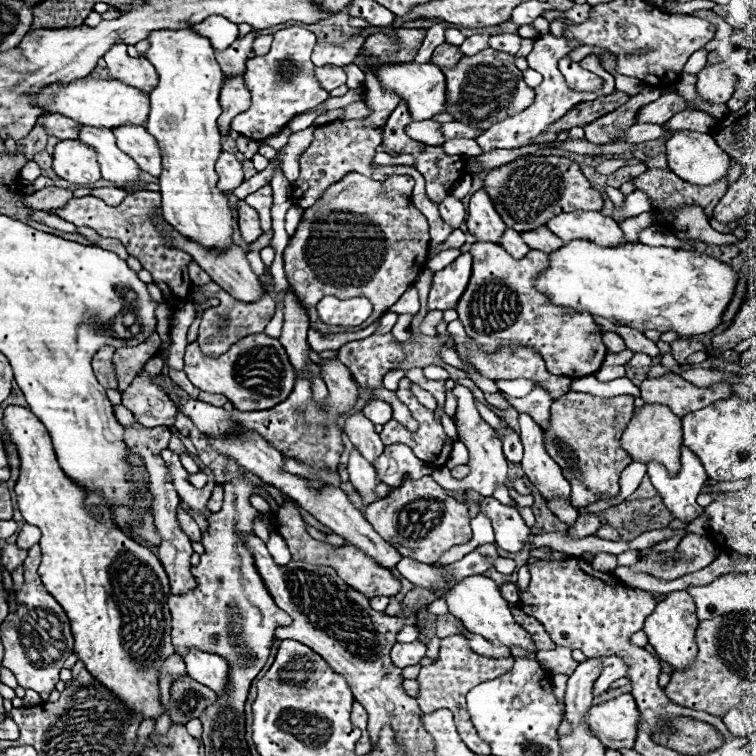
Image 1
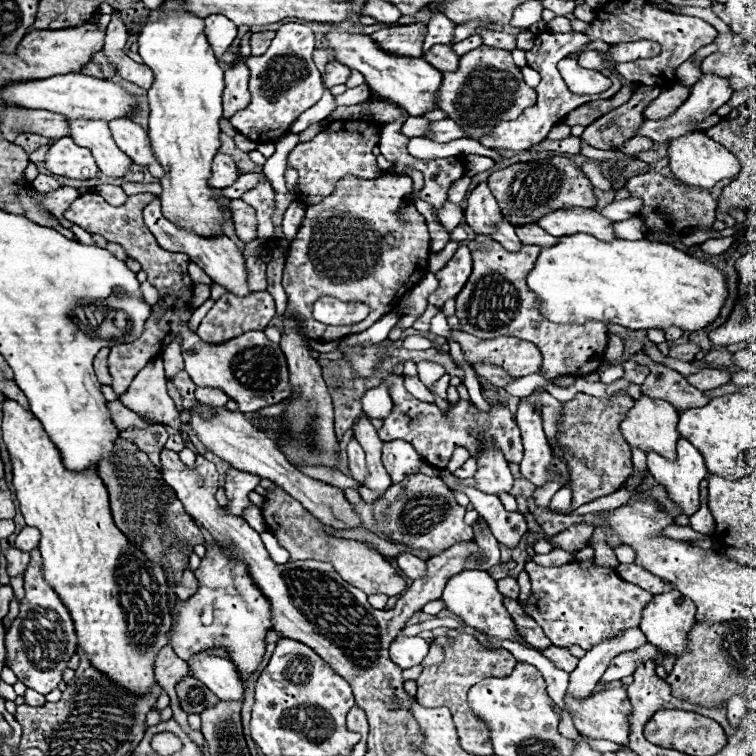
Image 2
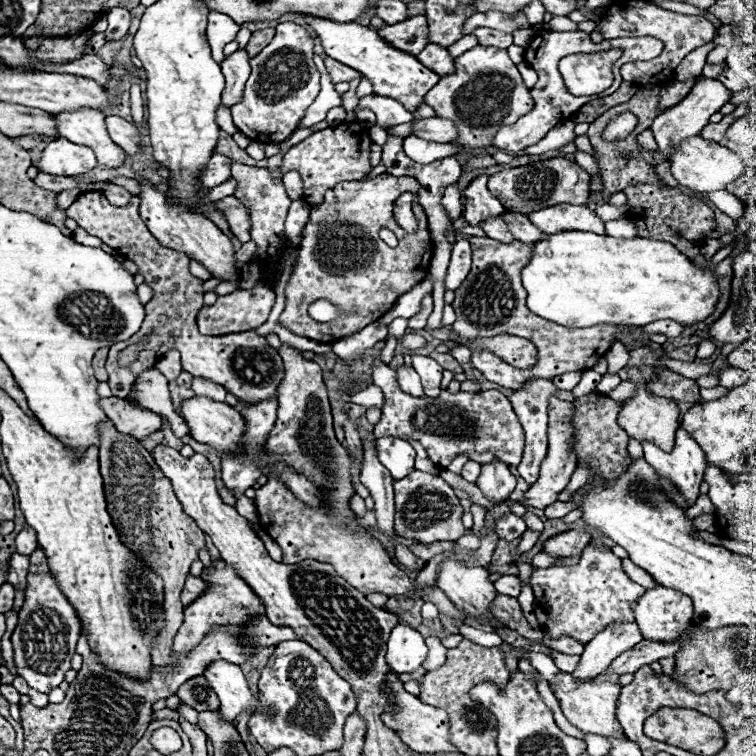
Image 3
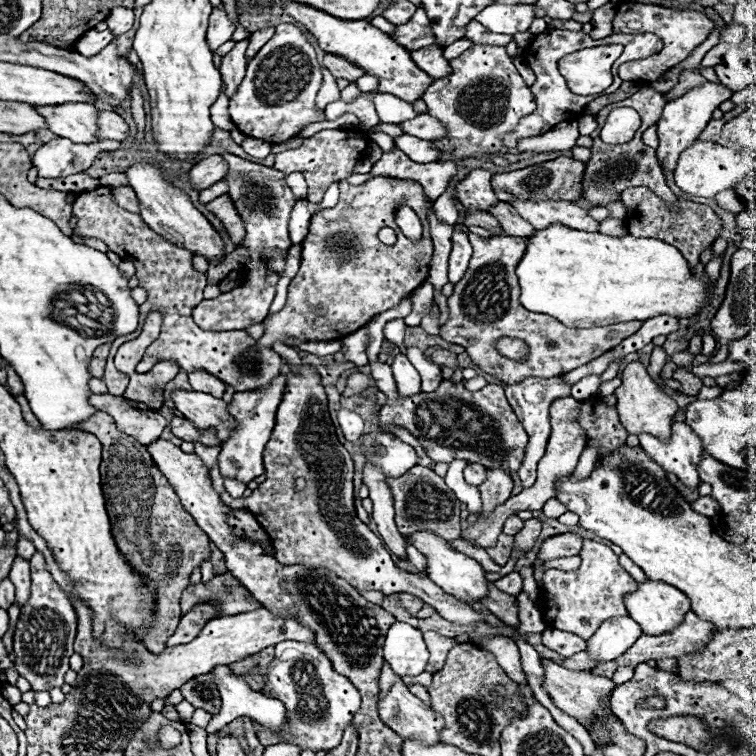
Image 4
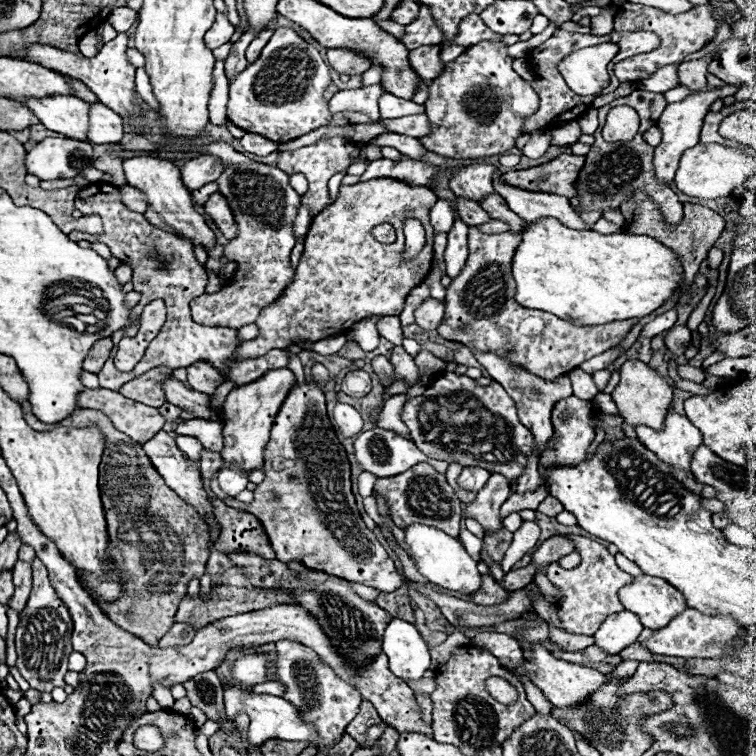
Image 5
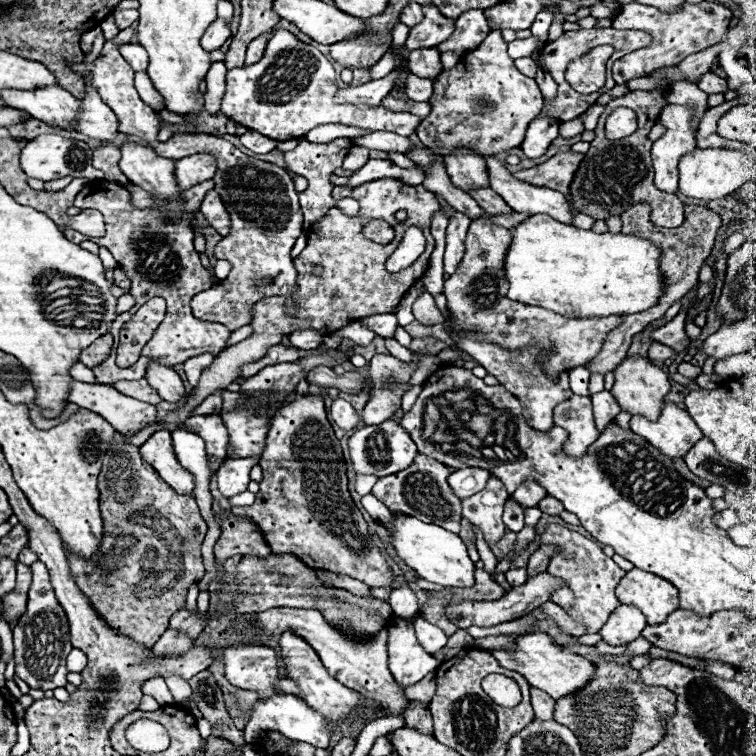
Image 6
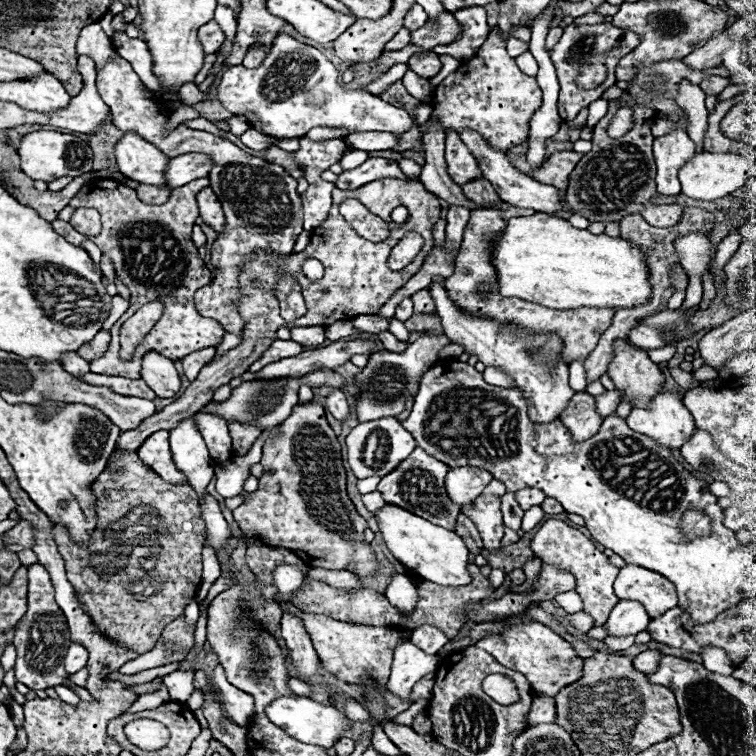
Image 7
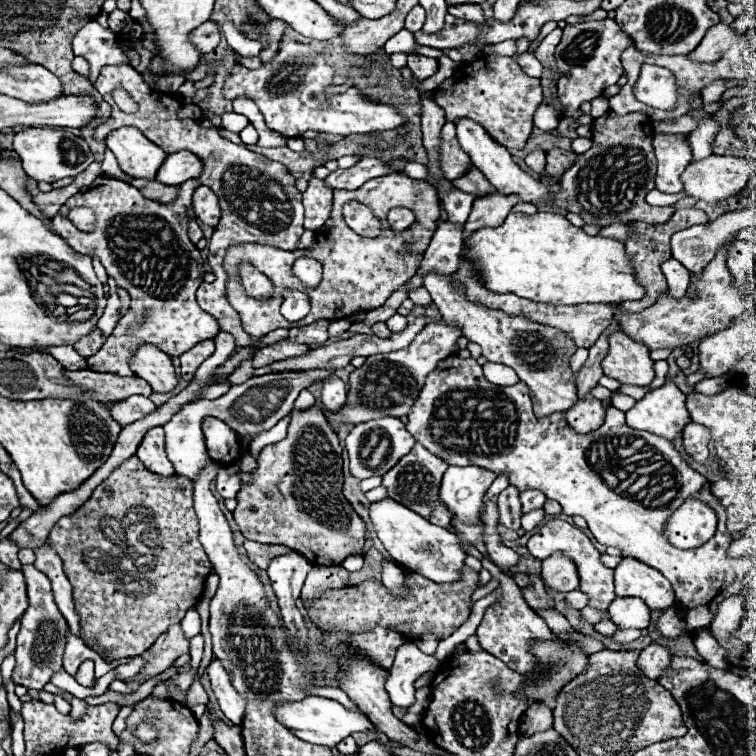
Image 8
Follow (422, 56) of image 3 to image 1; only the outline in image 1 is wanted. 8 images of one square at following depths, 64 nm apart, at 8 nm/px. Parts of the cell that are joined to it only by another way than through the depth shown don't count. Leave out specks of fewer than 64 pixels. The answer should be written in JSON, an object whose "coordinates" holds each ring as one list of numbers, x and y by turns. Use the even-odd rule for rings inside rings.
{"coordinates":[[442,44,434,50,432,54,432,64,436,66,454,66,458,64,458,60,462,58,462,52,458,52,458,46,450,46,450,44]]}

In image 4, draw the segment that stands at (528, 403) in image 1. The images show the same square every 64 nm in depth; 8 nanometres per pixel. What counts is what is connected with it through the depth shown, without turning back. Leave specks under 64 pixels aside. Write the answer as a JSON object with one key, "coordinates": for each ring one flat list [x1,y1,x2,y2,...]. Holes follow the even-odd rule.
{"coordinates":[[558,398,554,400,554,404,550,406,550,422,552,422,552,442,548,442,546,454,542,456,542,460,538,462,538,480,534,486,522,490,518,496,510,496,510,500,506,500,504,504,500,504,494,514,486,520,486,548,492,548,496,544,496,538,500,534,500,526,504,524,504,520,512,514,516,514,518,510,542,510,542,506,550,500,556,498,556,482,562,480,562,476,570,476,578,464,578,458,584,450,586,444,586,434,582,432,580,424,578,424,578,400,574,398]]}

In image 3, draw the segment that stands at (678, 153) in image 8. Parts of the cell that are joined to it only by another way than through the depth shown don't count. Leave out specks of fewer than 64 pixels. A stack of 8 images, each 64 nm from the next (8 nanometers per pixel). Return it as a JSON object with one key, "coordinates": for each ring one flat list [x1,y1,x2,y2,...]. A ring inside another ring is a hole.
{"coordinates":[[700,78,698,84,694,84,694,88,690,90,690,94,680,100,676,106,668,108,666,112,662,112,660,116,654,118,654,124,650,124,650,132,654,134,656,142,658,142,658,150,664,154,666,160,670,160,670,156,674,154,676,146,680,144,680,140,696,136,702,132,702,128,708,124,708,118,718,112,726,102,730,102,732,92,720,82,720,80,712,80,712,78]]}

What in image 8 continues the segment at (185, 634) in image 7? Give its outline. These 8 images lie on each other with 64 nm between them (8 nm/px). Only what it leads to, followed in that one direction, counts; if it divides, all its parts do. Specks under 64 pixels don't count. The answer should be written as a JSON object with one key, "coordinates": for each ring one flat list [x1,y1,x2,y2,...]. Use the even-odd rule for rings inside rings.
{"coordinates":[[174,624,168,628,166,634,162,634,154,646,142,654,142,658,146,658,146,666,142,668,142,674,148,674,148,678,164,672,166,668,170,668,170,664,182,656,190,652,190,638,184,636,182,626]]}

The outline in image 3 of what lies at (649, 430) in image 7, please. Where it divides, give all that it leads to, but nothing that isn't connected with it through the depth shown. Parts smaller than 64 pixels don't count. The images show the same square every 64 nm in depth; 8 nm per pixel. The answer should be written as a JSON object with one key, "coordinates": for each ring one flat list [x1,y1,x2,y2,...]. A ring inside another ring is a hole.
{"coordinates":[[682,428,676,432,676,446,670,454,644,442,644,458,658,470,660,478,670,480,678,488,688,506,696,502,702,476,706,472,706,456]]}

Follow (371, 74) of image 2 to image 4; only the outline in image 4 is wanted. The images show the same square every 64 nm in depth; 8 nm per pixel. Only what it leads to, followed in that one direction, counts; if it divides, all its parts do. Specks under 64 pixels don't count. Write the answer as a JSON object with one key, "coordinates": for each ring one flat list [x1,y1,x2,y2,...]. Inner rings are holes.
{"coordinates":[[284,2,284,12,288,12,296,22,304,24,314,34,314,38,318,40,320,48,326,54,336,54,346,60,352,60,352,64,358,64,366,74,376,76,378,92,392,94,408,104,414,104,434,82,432,76,428,76,426,72,420,72,420,68,414,64,406,48,398,46,388,34,380,32,366,20,338,20,322,10,316,10,298,2]]}

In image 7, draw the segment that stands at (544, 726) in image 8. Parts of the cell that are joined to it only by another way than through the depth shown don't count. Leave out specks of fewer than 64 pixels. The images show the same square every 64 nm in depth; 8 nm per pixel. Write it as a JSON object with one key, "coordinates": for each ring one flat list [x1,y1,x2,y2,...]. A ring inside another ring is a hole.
{"coordinates":[[534,692,532,694,532,710,528,714,528,726,532,724,548,724,548,722,554,722,554,698,552,696,546,696,546,694,538,694]]}

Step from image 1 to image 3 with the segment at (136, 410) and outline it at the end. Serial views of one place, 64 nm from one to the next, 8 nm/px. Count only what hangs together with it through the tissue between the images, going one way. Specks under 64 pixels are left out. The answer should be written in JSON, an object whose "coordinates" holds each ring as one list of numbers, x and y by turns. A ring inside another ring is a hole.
{"coordinates":[[148,368,146,372,138,374,134,388,136,390,126,396,130,404,138,408,146,408,154,414,160,414,166,422,170,422,172,432,178,438,190,434,184,418,172,406,172,400,168,394,168,380,158,372,158,368]]}

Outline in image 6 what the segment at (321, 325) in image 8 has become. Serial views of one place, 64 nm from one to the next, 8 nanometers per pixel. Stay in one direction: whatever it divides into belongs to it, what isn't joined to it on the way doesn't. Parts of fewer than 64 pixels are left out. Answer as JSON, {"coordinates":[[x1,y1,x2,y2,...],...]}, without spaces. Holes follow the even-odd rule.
{"coordinates":[[296,330,290,337,290,343,296,348,302,348,302,350,314,350,320,346,322,342,322,334,316,332,316,330]]}

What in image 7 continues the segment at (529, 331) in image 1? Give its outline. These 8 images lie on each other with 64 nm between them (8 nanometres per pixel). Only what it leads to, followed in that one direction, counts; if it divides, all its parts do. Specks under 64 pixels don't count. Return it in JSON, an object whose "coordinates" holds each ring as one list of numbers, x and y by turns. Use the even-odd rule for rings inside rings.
{"coordinates":[[480,206,474,212,470,212,470,222,464,230,462,248,456,256,454,276,444,280,444,288,448,290,450,300,454,300,454,304,458,304,462,312,474,312,476,316,490,316,500,324,530,328,530,332,554,332,564,340,562,362,570,364,574,360,584,360,596,348,602,332,612,324,614,310,594,308,594,310,564,312,564,310,550,310,540,304,524,302,518,298,504,298,498,288,498,278,494,276,494,264,490,264,490,256,494,250,494,240,490,240,490,236,506,228,506,222,502,220,502,212,504,208,480,208]]}

